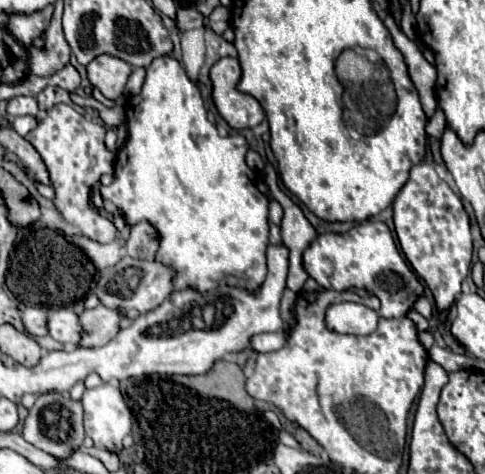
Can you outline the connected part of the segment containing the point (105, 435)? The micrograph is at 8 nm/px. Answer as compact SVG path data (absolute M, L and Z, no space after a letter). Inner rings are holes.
M104 382L98 388L86 390L82 404L86 436L90 436L98 448L120 452L122 440L132 428L132 412L126 406L118 386Z

